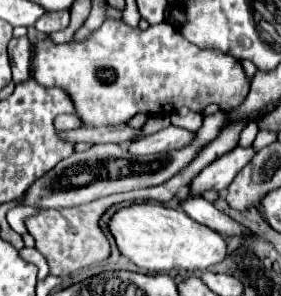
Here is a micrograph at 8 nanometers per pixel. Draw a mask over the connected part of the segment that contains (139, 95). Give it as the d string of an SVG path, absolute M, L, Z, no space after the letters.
M109 18L87 42L55 46L41 40L35 46L35 80L47 88L63 88L73 98L85 126L121 124L137 112L153 116L182 107L203 112L209 104L231 112L241 106L251 86L239 60L219 50L197 48L167 22L149 26L143 32Z

